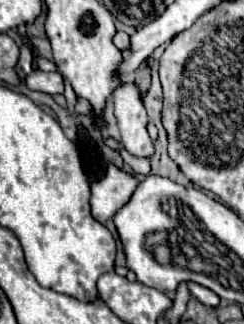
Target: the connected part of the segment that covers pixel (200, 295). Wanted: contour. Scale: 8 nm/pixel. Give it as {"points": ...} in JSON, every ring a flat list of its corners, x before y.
{"points":[[187,282,187,286,189,286,189,292,191,292,199,302,203,302,203,304,207,304,207,306,219,306,219,296,217,296,213,290,209,290,209,288,205,288,205,286,197,284,197,282]]}

